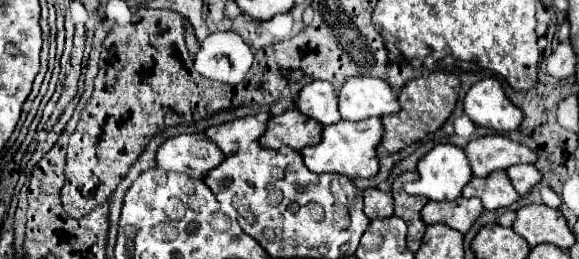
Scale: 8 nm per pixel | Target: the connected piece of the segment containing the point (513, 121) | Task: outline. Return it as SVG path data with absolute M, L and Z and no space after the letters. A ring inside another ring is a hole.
M493 77L475 83L465 97L465 113L475 125L493 131L515 131L523 121L523 111L511 103L501 83Z

